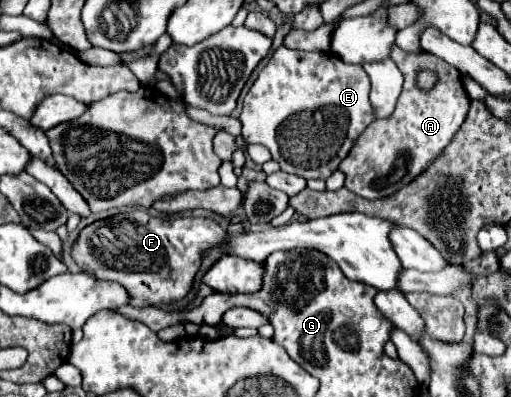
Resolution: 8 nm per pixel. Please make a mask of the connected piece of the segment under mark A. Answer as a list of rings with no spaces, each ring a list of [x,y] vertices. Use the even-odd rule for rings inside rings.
[[[397,47],[391,59],[397,63],[399,71],[405,77],[397,107],[391,117],[377,119],[361,133],[357,143],[349,151],[349,157],[339,165],[339,169],[347,175],[345,187],[369,201],[395,195],[399,189],[415,181],[451,143],[451,139],[463,125],[471,103],[461,83],[461,73],[455,71],[455,67],[447,67],[447,63],[443,63],[441,59],[435,59],[429,53],[407,55]],[[421,69],[437,73],[437,83],[429,91],[423,91],[417,85],[417,73]]]

